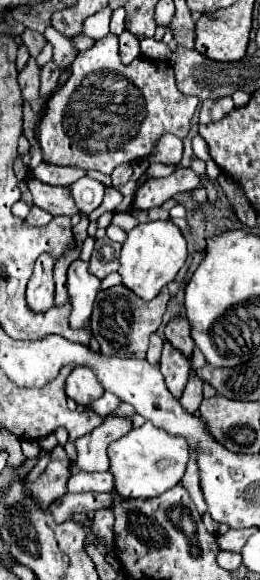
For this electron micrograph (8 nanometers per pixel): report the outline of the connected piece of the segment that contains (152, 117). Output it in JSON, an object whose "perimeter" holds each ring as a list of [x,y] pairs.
{"perimeter":[[[109,32],[105,38],[95,40],[91,48],[79,52],[71,62],[69,72],[71,74],[67,82],[47,100],[45,114],[39,122],[39,144],[47,164],[75,166],[83,170],[91,168],[103,174],[111,174],[119,164],[131,164],[149,156],[161,136],[187,136],[189,122],[199,104],[199,98],[179,92],[175,72],[169,62],[139,56],[131,64],[123,64],[119,58],[119,36]]]}

